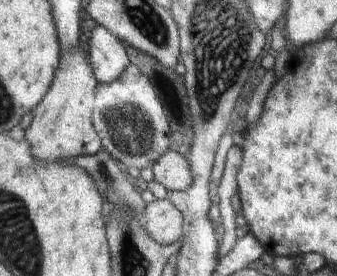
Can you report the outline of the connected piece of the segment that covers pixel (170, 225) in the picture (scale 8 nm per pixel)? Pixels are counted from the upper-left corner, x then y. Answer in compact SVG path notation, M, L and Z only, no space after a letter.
M155 200L146 207L145 228L156 242L172 244L184 237L184 217L171 200Z

